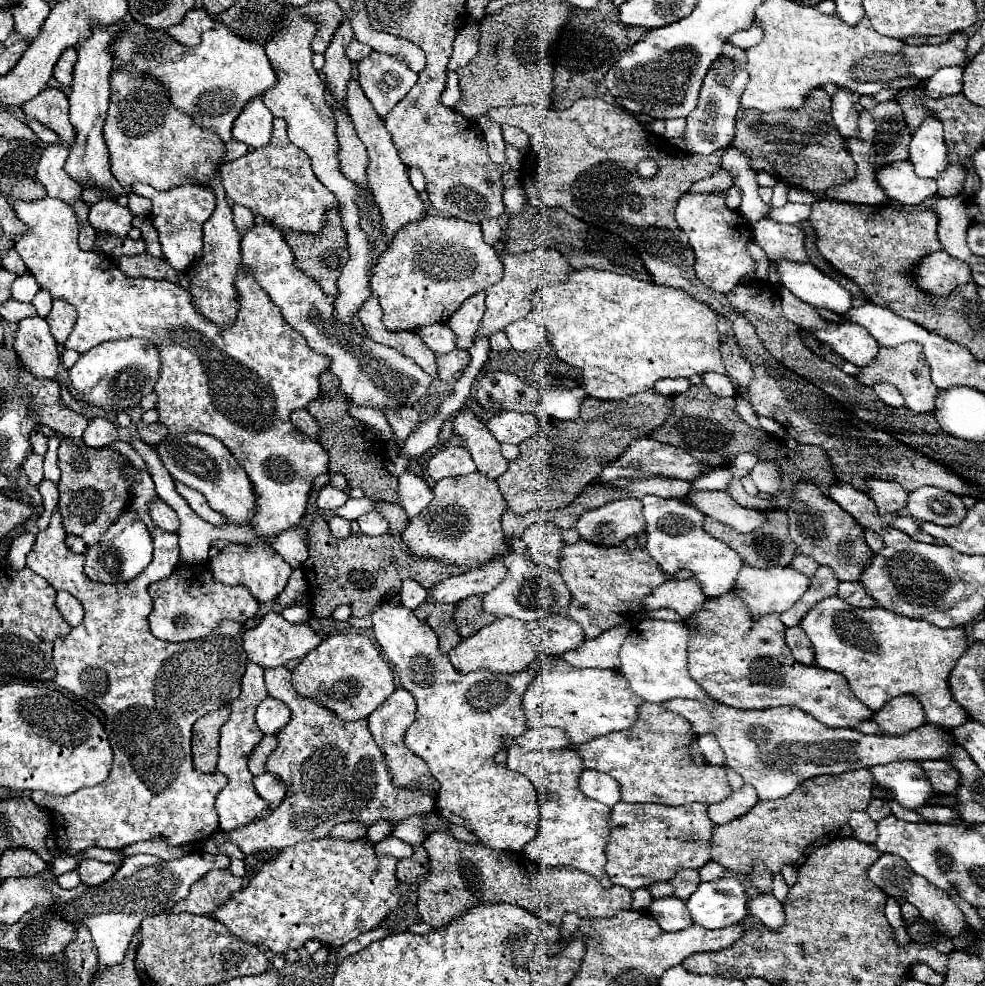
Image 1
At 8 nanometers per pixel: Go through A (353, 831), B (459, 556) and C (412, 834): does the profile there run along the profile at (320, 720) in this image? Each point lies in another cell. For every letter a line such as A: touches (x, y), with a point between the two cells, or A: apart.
A: touches (348, 821)
B: apart
C: touches (412, 815)

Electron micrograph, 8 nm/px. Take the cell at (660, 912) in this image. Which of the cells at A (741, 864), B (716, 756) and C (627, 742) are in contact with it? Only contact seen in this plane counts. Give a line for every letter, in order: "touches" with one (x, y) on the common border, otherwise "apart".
A: apart
B: apart
C: apart

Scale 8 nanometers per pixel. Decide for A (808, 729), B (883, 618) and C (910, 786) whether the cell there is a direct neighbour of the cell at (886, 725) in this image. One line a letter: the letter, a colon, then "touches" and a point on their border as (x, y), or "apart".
A: touches (902, 733)
B: touches (902, 695)
C: apart

